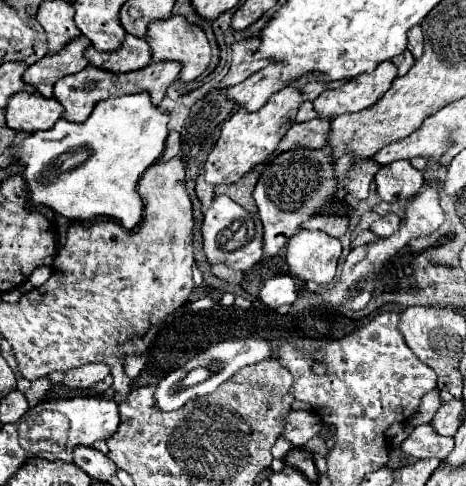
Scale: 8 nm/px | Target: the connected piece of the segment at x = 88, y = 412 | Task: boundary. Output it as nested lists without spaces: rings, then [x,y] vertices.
[[[70,398],[70,400],[54,400],[54,402],[46,402],[46,406],[36,406],[36,410],[56,410],[62,412],[64,416],[68,416],[70,420],[70,430],[68,430],[68,444],[66,444],[66,452],[60,454],[40,454],[48,460],[64,460],[64,462],[72,462],[72,448],[74,446],[90,446],[96,440],[108,440],[116,428],[118,428],[118,404],[114,404],[114,400],[106,400],[106,398]]]

